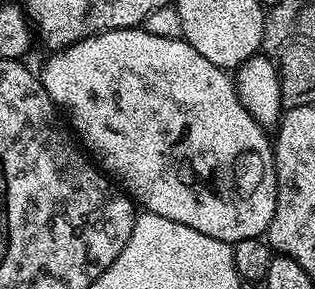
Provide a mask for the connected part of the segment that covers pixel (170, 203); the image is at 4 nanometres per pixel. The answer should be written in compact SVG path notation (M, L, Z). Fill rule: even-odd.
M142 28L106 30L100 34L94 34L92 38L82 38L81 41L67 46L63 50L54 51L50 57L51 59L44 64L43 70L41 69L45 92L49 92L56 107L69 119L70 129L78 135L82 145L93 155L94 161L146 213L165 216L165 220L185 224L185 228L205 232L205 236L213 236L213 240L232 244L250 238L262 239L266 235L277 204L277 176L275 175L273 142L265 127L257 120L253 120L253 116L249 116L247 109L239 102L239 94L235 90L232 75L228 71L223 70L217 64L209 64L209 60L205 60L205 56L201 56L201 52L197 52L197 48L193 48L189 43L183 41L182 37L157 36Z

